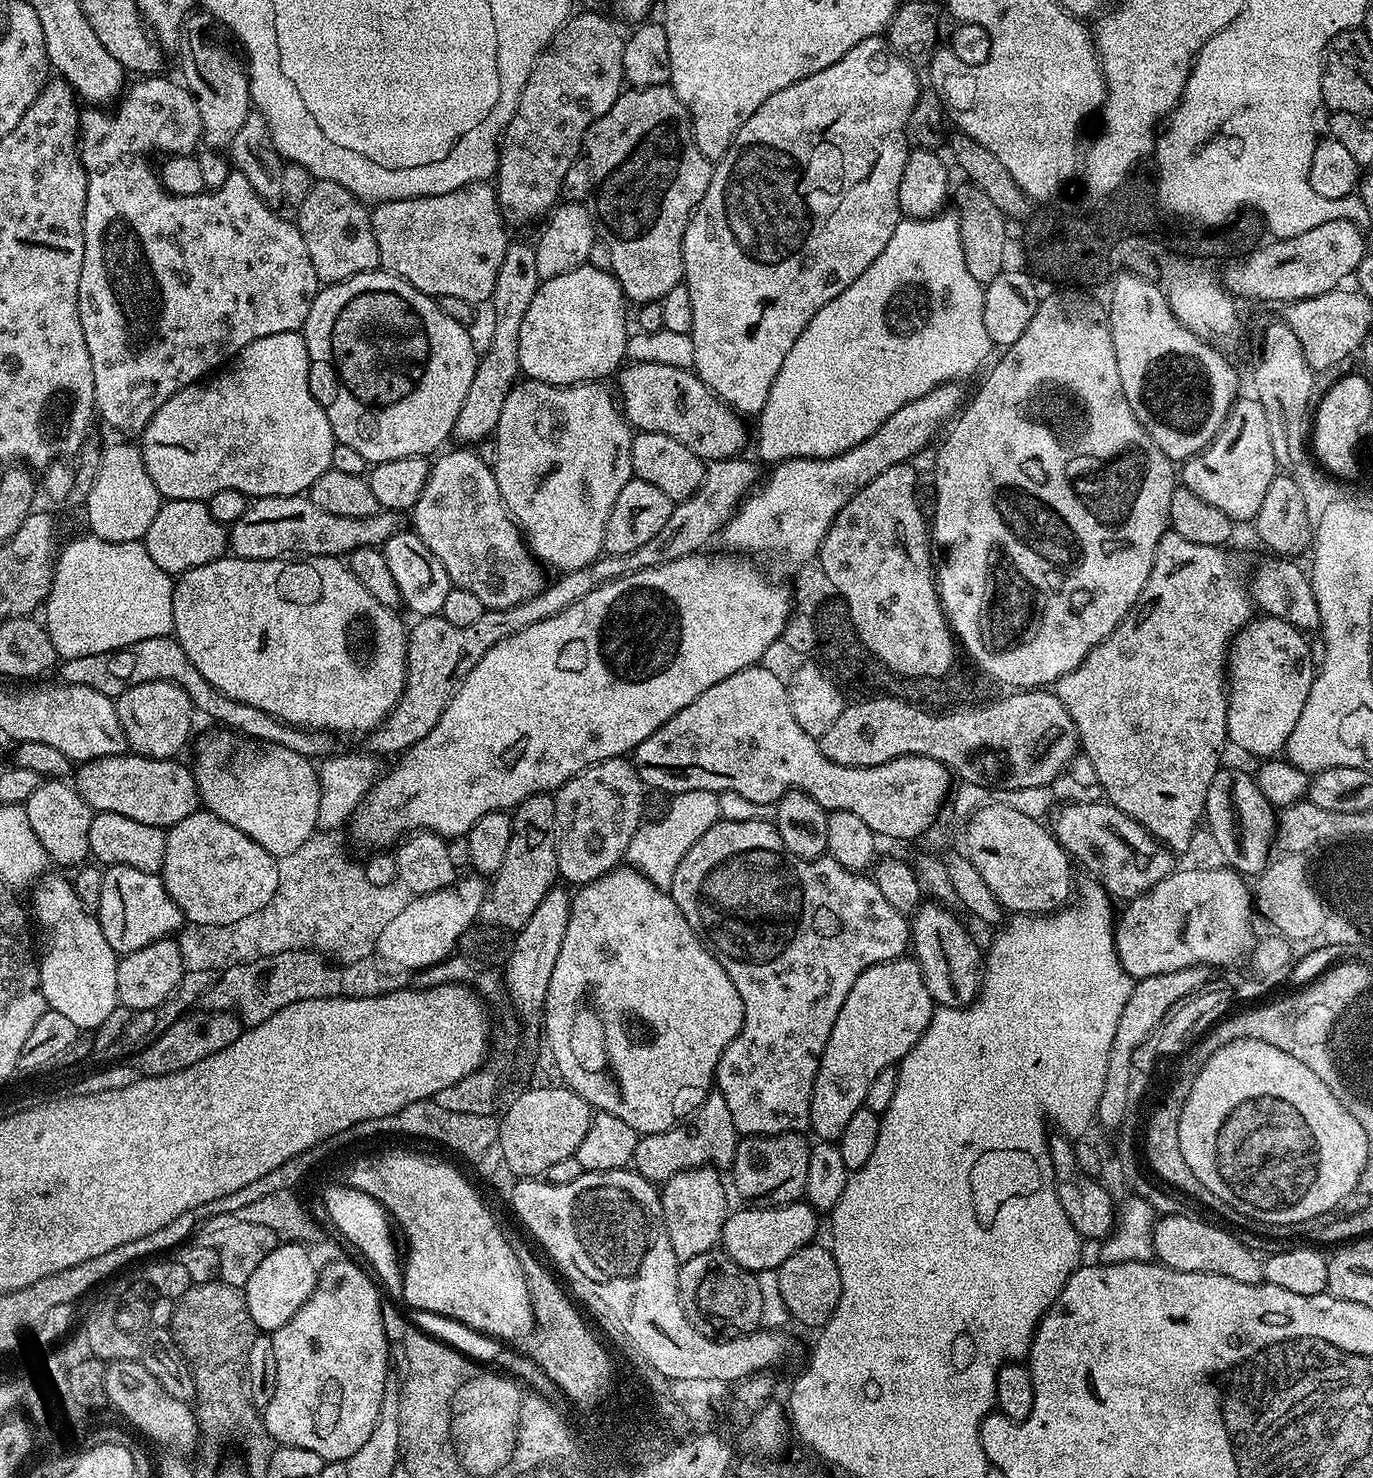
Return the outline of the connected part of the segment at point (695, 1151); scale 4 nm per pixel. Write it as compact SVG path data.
M718 1090L703 1097L704 1105L696 1112L692 1124L677 1123L675 1128L665 1132L655 1132L649 1136L641 1135L636 1142L632 1164L635 1171L651 1180L653 1184L663 1185L674 1174L686 1172L690 1168L703 1168L708 1165L724 1170L729 1167L736 1153L738 1133L734 1118L730 1118L730 1106Z

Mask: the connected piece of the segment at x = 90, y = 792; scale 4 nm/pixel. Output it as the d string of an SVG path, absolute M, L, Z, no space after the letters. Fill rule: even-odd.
M133 752L85 761L75 773L74 787L95 813L123 814L136 822L168 829L199 811L200 792L191 769L179 759L148 759Z

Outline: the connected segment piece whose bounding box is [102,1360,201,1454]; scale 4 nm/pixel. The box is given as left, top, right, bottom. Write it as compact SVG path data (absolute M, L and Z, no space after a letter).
M114 1360L102 1377L104 1394L109 1405L117 1408L124 1415L125 1421L134 1427L140 1428L141 1437L149 1436L152 1440L165 1440L172 1444L173 1449L188 1454L197 1447L201 1439L200 1427L196 1421L196 1413L185 1401L174 1398L162 1390L162 1382L146 1370L140 1360Z

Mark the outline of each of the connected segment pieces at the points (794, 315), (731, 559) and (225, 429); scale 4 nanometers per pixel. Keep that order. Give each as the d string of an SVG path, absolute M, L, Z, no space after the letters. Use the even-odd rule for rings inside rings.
M880 36L866 38L858 42L858 46L846 50L846 54L842 54L838 62L826 66L826 70L818 70L818 74L810 74L810 78L802 78L786 86L786 90L778 90L778 94L770 94L770 98L766 98L766 102L748 116L748 121L740 127L722 159L715 161L710 186L686 226L683 283L687 284L690 303L694 305L694 326L690 333L692 360L696 363L694 371L715 396L740 413L741 417L763 413L770 386L774 378L778 378L778 370L782 370L782 361L786 359L786 354L790 354L790 346L798 342L798 334L806 330L810 318L814 318L826 302L838 298L838 294L842 294L854 278L862 275L862 270L866 270L870 262L886 250L886 242L890 242L890 237L894 235L902 218L898 206L898 182L902 182L902 170L906 170L910 151L908 120L922 91L922 85L916 81L916 72L913 65L893 50L887 39Z
M736 554L704 555L683 556L674 562L666 562L653 568L643 568L637 572L619 576L616 580L590 590L586 598L578 598L578 602L574 602L572 606L566 606L562 614L554 614L554 618L534 622L534 626L526 626L526 630L510 634L502 638L502 642L490 646L490 650L482 654L474 670L470 670L470 674L452 695L452 700L446 706L442 718L438 718L438 726L434 726L434 730L430 730L430 734L426 734L422 742L414 742L414 746L404 751L395 761L397 764L392 770L385 771L377 779L364 801L352 813L350 821L352 840L378 848L395 844L405 834L411 834L417 830L436 832L445 838L467 837L468 831L474 826L474 822L478 822L478 818L482 818L482 814L515 809L516 805L521 804L528 796L555 793L556 789L562 787L571 776L578 775L592 764L603 760L624 758L635 753L638 745L646 738L650 738L654 730L658 730L666 721L674 718L678 710L690 706L690 702L694 702L698 694L706 694L706 690L710 690L714 682L722 682L722 678L730 678L730 674L738 674L738 670L759 665L766 650L784 635L786 622L794 611L793 593L780 584L771 584L752 565L755 563L751 559L741 558Z
M300 332L270 334L240 349L231 363L211 378L186 386L162 402L138 436L144 465L161 497L206 502L218 490L238 490L249 498L307 493L315 480L332 467L337 444L325 405L312 397L308 368L308 347Z

